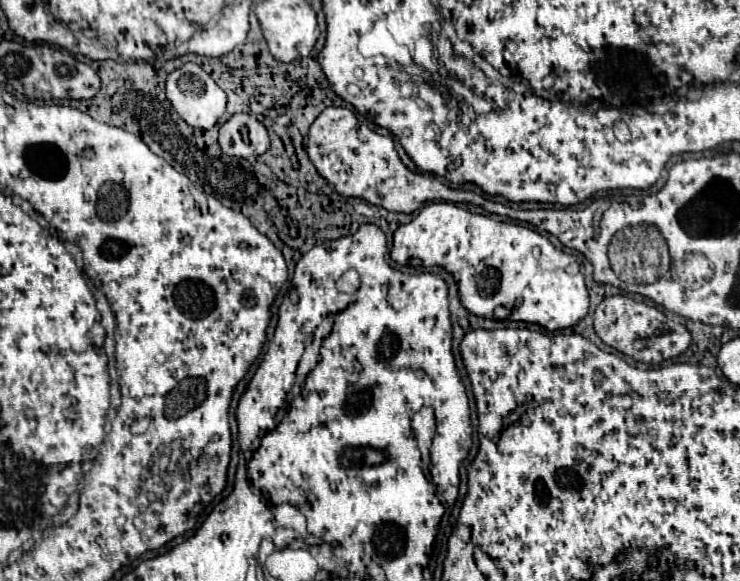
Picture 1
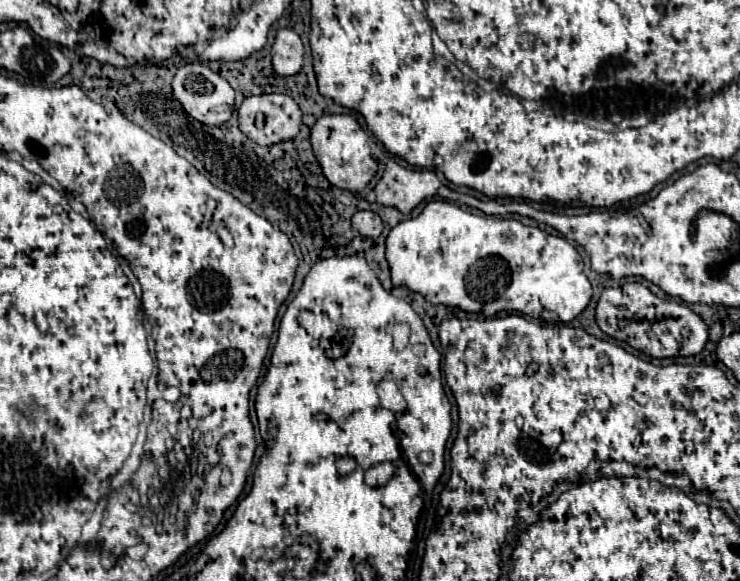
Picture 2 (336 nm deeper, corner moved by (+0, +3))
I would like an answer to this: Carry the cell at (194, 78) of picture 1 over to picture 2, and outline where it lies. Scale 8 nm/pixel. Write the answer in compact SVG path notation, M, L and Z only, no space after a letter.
M186 63L182 65L172 81L174 97L180 101L180 105L186 109L188 115L198 119L204 125L222 125L232 117L234 111L234 89L226 79L222 79L218 73L208 69L202 63Z

